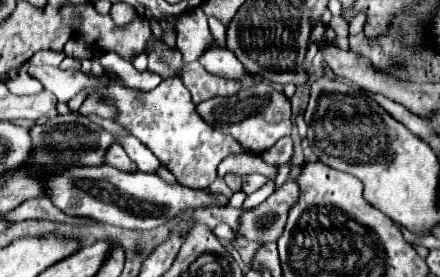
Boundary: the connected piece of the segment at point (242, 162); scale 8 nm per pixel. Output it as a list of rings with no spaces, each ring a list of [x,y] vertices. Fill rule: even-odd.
[[[251,154],[229,155],[223,159],[218,165],[218,175],[224,177],[230,172],[237,172],[239,175],[250,173],[263,174],[267,178],[275,178],[278,169],[274,166],[266,164],[260,156]]]

